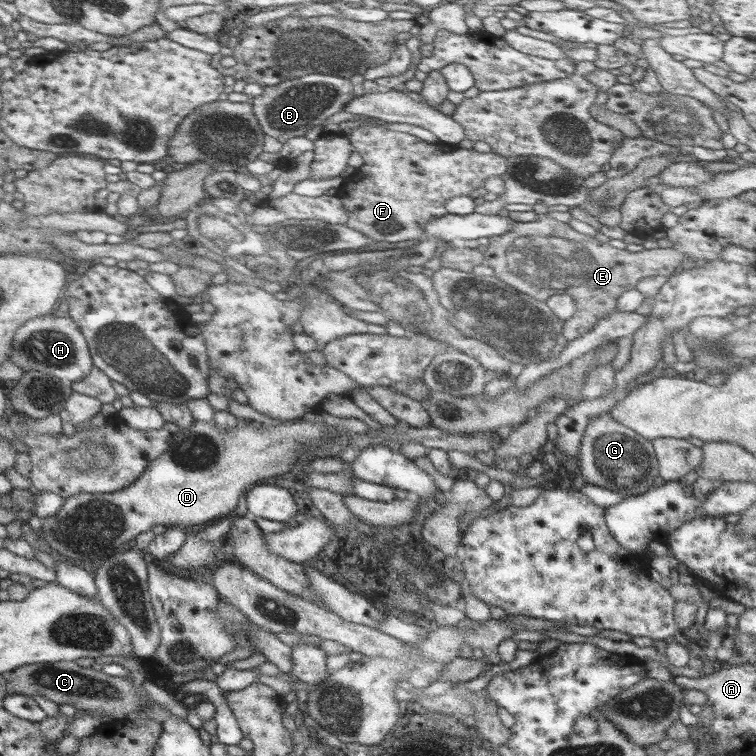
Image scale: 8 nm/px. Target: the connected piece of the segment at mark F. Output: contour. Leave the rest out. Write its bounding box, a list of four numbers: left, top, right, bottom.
[336,122,506,242]

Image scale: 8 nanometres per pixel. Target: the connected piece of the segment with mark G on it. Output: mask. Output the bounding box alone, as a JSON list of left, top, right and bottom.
[577,412,658,497]

